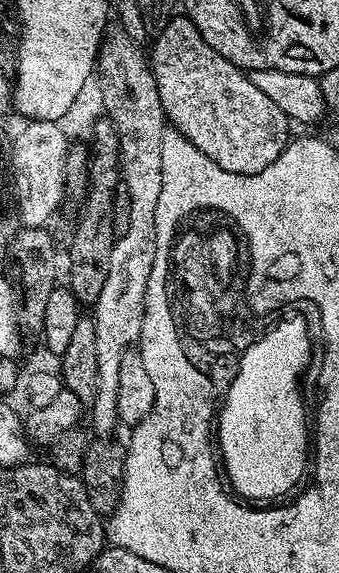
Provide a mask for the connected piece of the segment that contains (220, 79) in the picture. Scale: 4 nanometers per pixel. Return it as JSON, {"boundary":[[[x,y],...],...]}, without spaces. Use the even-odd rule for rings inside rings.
{"boundary":[[[171,18],[167,26],[157,31],[155,38],[158,39],[154,42],[154,51],[149,51],[148,61],[154,72],[167,123],[189,142],[196,144],[196,148],[200,148],[200,152],[204,152],[212,164],[220,164],[224,172],[255,174],[268,168],[268,164],[272,164],[272,160],[276,160],[276,156],[286,149],[287,142],[291,141],[292,123],[286,114],[280,112],[280,108],[276,108],[276,104],[272,104],[272,100],[268,100],[268,96],[256,88],[256,84],[252,84],[249,73],[245,69],[242,71],[241,65],[224,60],[224,56],[220,56],[220,52],[216,52],[216,48],[212,48],[204,36],[200,36],[190,18]]]}

